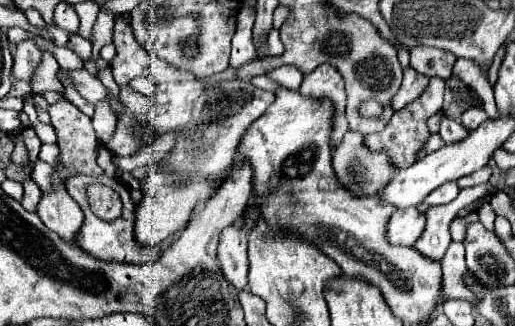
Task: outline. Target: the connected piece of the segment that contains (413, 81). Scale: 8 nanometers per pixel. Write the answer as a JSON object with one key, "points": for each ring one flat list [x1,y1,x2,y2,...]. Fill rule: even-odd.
{"points":[[407,68,399,92,391,98,391,108,393,108,395,112,401,110,401,108,405,108,405,104,409,104,411,100,419,98,421,92,425,92,428,83,428,78,421,76,421,74,417,74,413,68]]}

